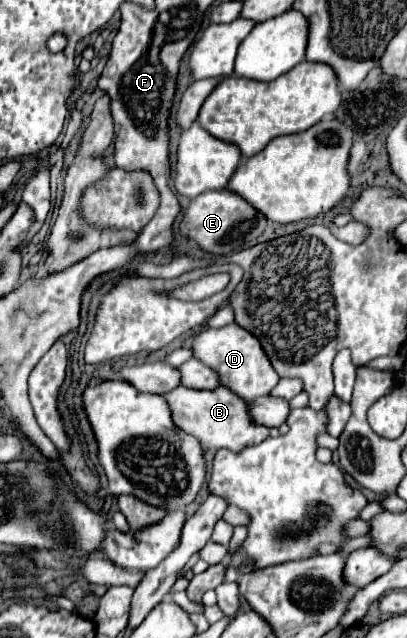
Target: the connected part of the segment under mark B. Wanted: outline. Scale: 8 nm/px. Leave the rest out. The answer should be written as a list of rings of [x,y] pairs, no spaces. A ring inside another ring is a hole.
[[[180,386],[180,388],[172,388],[162,396],[170,404],[170,412],[176,428],[188,432],[190,436],[196,436],[204,452],[220,450],[220,448],[240,452],[242,448],[260,444],[270,436],[268,428],[260,428],[250,420],[248,404],[224,386],[218,386],[216,390],[190,390]]]

